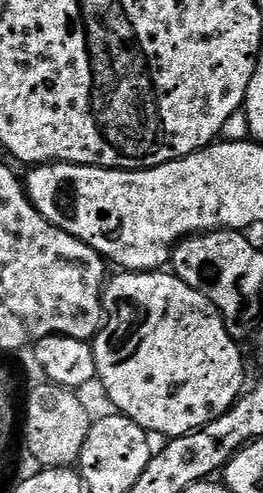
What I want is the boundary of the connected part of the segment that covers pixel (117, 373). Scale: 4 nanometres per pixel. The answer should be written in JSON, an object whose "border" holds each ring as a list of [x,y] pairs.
{"border":[[[157,270],[112,273],[107,279],[107,285],[103,288],[103,312],[106,318],[105,325],[93,339],[98,385],[103,385],[108,400],[115,405],[112,407],[127,418],[132,418],[141,429],[147,431],[148,435],[164,434],[162,437],[170,440],[191,434],[195,430],[200,430],[202,426],[209,425],[213,420],[217,420],[217,416],[229,412],[231,405],[238,400],[240,394],[244,393],[243,354],[239,351],[240,343],[233,336],[229,336],[223,318],[219,315],[219,309],[201,292],[189,288],[189,284],[181,281],[175,273]]]}

